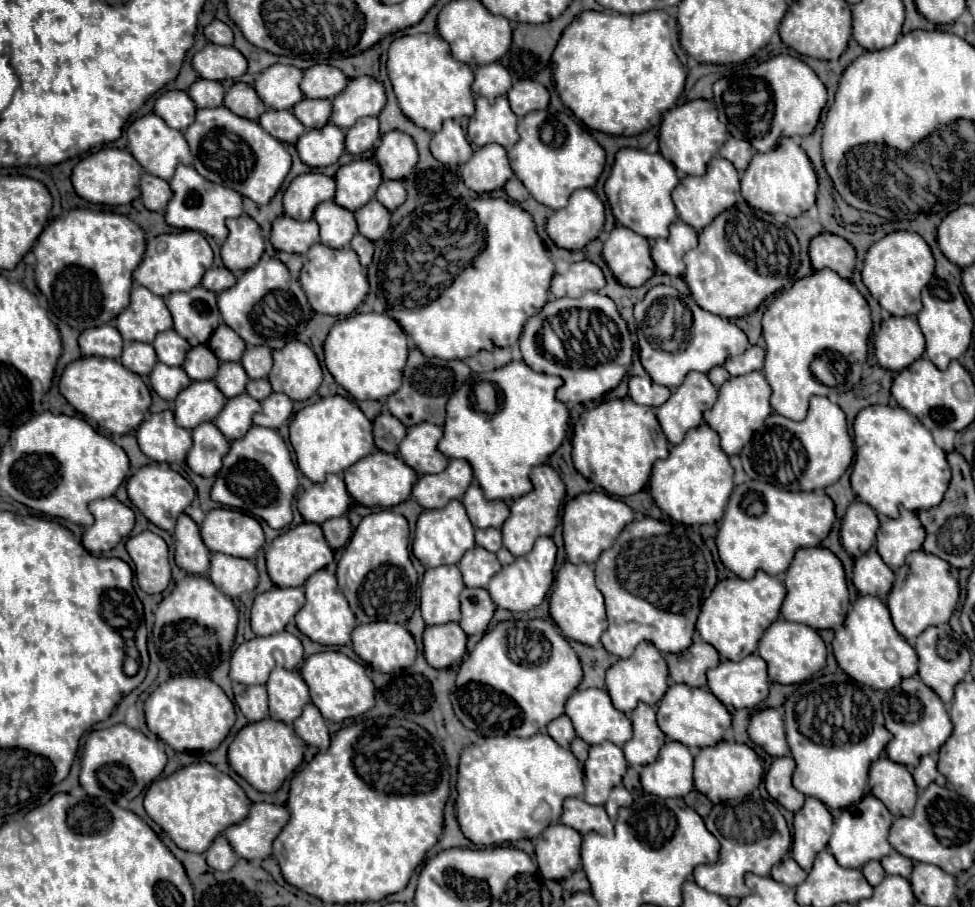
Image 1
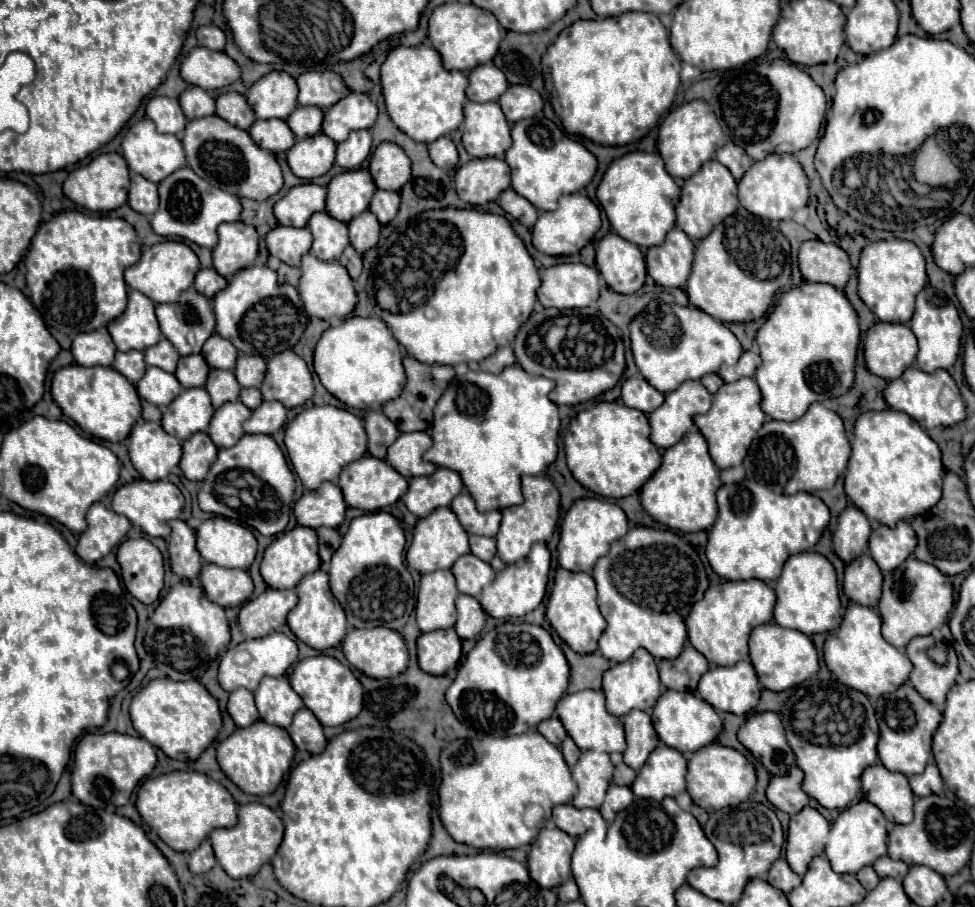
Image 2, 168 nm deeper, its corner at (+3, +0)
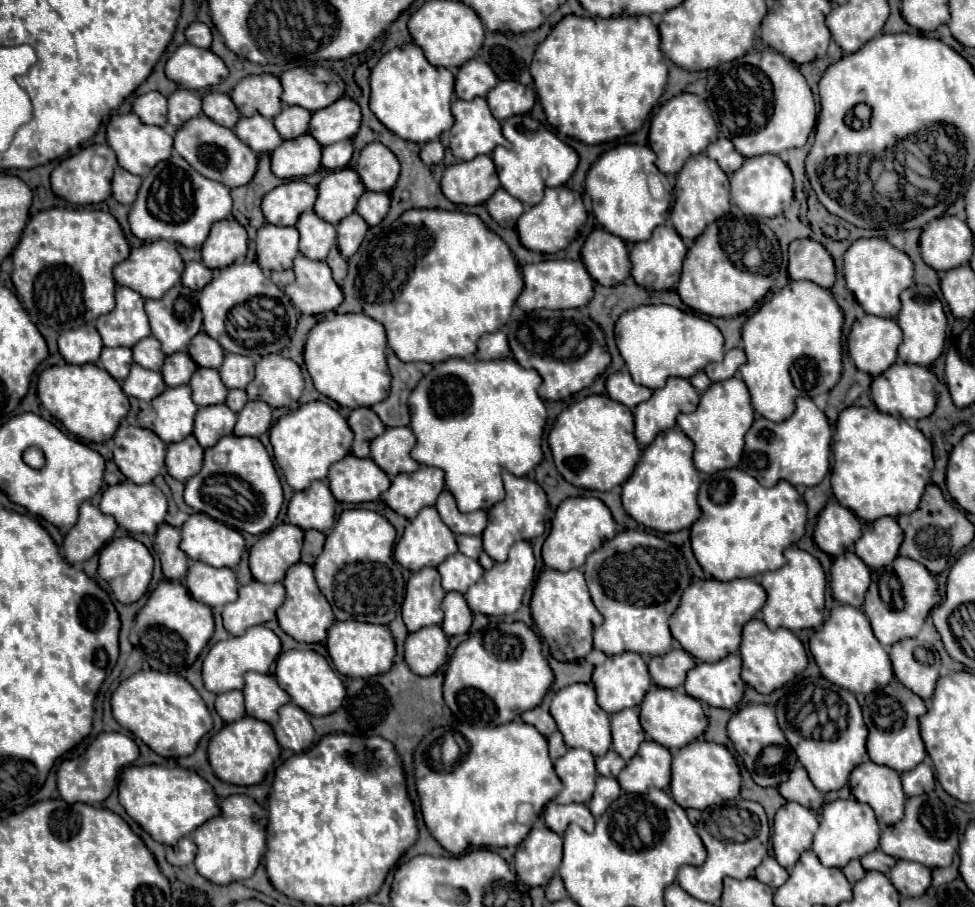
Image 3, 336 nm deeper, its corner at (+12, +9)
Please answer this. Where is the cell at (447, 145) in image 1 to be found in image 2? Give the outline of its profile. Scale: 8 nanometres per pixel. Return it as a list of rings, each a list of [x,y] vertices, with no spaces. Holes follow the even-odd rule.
[[[441,136],[441,140],[429,144],[429,156],[439,168],[457,168],[459,164],[459,152],[449,136]]]

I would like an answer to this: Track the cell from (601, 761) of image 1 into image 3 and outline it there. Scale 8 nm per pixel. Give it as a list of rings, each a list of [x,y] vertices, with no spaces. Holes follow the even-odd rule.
[[[568,749],[568,753],[554,763],[554,769],[562,781],[562,791],[556,797],[558,803],[588,803],[592,799],[598,773],[590,751]]]

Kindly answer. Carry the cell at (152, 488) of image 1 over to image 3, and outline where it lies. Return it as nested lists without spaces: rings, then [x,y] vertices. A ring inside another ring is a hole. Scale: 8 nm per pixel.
[[[124,481],[108,487],[100,499],[100,511],[104,511],[106,515],[112,515],[120,527],[124,527],[134,535],[148,535],[148,537],[156,535],[156,529],[164,523],[166,507],[168,507],[166,497],[154,483],[134,485],[130,481]]]

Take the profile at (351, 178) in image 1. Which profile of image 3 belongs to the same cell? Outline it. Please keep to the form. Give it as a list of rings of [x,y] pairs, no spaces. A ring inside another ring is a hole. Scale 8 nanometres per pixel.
[[[354,169],[332,171],[318,185],[314,213],[320,215],[320,219],[326,223],[336,225],[356,209],[356,203],[364,191],[366,189]]]

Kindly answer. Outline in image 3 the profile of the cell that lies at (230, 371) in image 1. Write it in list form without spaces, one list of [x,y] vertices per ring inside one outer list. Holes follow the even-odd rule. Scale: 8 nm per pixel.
[[[202,367],[196,369],[196,373],[190,379],[190,387],[192,387],[192,401],[198,407],[224,403],[228,395],[228,389],[222,385],[216,369],[202,369]]]

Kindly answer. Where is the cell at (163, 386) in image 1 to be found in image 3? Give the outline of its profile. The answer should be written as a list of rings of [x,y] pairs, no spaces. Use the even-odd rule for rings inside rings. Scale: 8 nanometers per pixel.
[[[138,363],[132,365],[128,379],[122,383],[122,389],[128,397],[136,397],[140,401],[152,401],[160,391],[166,389],[164,379],[156,371],[148,371]]]

